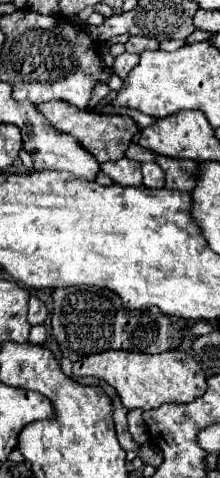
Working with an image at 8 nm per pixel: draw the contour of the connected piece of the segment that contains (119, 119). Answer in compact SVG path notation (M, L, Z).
M52 100L52 102L42 102L36 106L36 110L58 130L64 134L74 136L80 146L84 150L88 150L100 164L108 162L108 160L120 160L128 148L128 144L132 142L132 136L140 130L136 126L136 122L130 116L110 116L110 114L98 114L94 110L80 110L80 108L72 108L70 104L64 104L60 100Z

